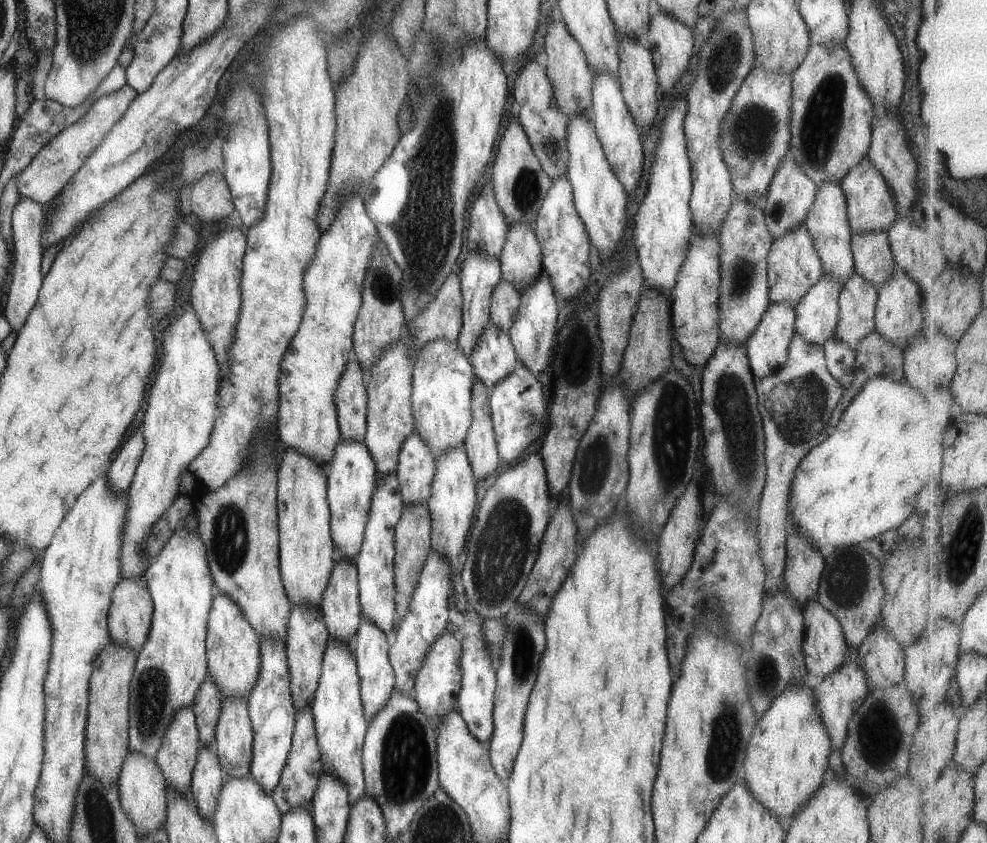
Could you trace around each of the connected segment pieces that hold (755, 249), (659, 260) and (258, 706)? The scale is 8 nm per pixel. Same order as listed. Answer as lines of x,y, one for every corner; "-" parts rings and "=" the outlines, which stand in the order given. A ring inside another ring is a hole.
736,196
732,199
730,210
726,214
724,226
720,230
720,298
718,298
718,312
720,312
720,340
722,342
736,342
746,344
752,332
758,328
764,312
770,305
768,296
768,253
772,248
772,236
768,232
764,209
761,203
756,206
752,202
740,200
=
675,95
675,100
662,120
660,142
652,158
652,168
648,172
648,190
640,202
634,218
633,243
638,250
638,262
642,268
645,288
654,288
664,296
672,294
676,286
676,276
686,260
690,248
688,240
693,230
690,196
692,194
692,162
688,158
688,142
684,132
686,100
=
274,638
261,640
260,672
256,684
248,694
247,703
254,730
250,775
264,788
264,792
272,794
280,782
282,769
290,752
296,718
296,708
290,694
290,670
288,670
285,640
274,640

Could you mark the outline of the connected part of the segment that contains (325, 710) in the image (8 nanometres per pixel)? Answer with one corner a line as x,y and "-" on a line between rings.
329,636
327,644
320,682
311,702
316,740
322,752
321,774
332,774
340,778
348,788
348,800
353,805
362,798
365,790
362,754
369,722
364,718
360,698
360,677
352,643
348,648
346,642

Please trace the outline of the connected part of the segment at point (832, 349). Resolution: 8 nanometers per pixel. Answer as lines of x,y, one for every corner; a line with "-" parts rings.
832,334
823,344
823,351
832,376
838,379
842,388
848,388
855,375
855,350

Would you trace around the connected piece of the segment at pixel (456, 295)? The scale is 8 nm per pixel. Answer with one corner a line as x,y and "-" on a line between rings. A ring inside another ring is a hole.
452,272
442,288
436,290
434,300
428,302
418,316
408,320
410,334
418,340
418,345
425,345
434,340
457,340
462,328
462,293
461,280

